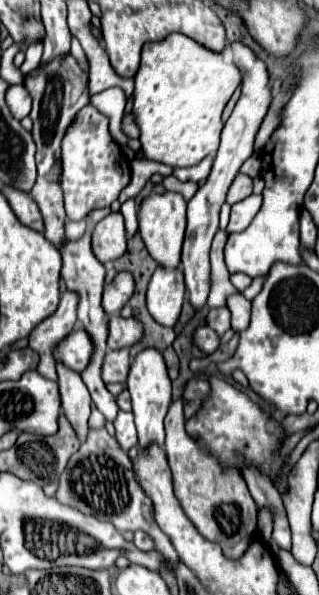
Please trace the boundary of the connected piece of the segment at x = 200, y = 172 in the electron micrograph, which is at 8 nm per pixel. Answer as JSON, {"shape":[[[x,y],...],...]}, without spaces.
{"shape":[[[207,156],[203,162],[199,162],[197,166],[191,166],[191,168],[175,168],[173,170],[173,176],[181,182],[205,182],[209,172],[211,172],[211,166],[213,166],[213,156]]]}

